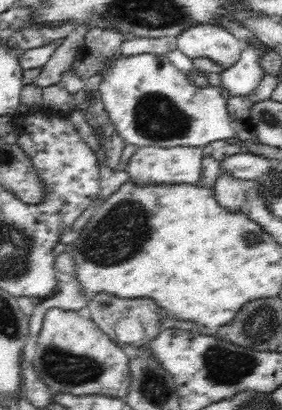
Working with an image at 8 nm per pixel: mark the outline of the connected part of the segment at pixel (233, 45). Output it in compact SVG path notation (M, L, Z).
M198 25L176 38L177 49L190 58L209 59L220 72L236 67L245 48L243 41L222 27Z

